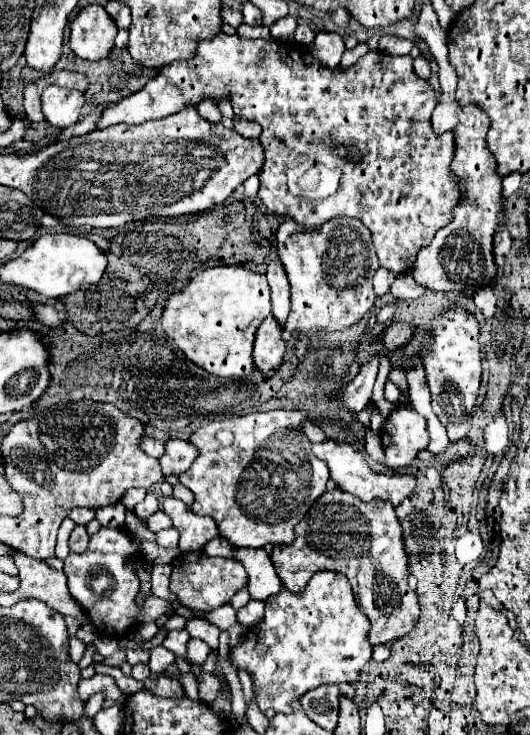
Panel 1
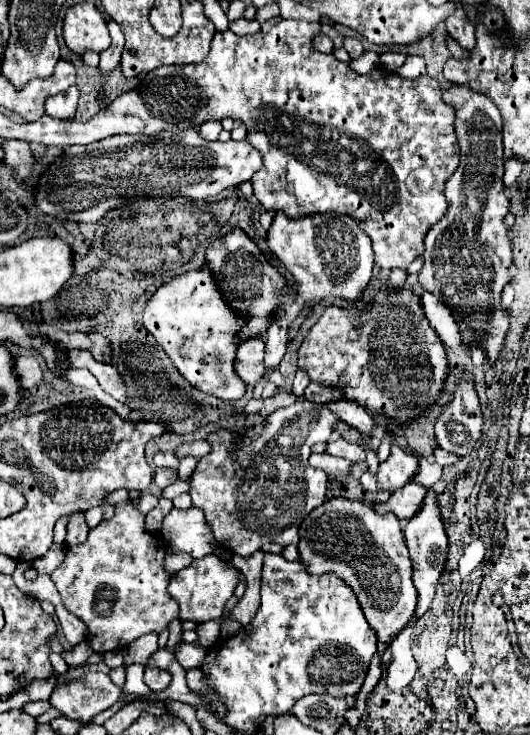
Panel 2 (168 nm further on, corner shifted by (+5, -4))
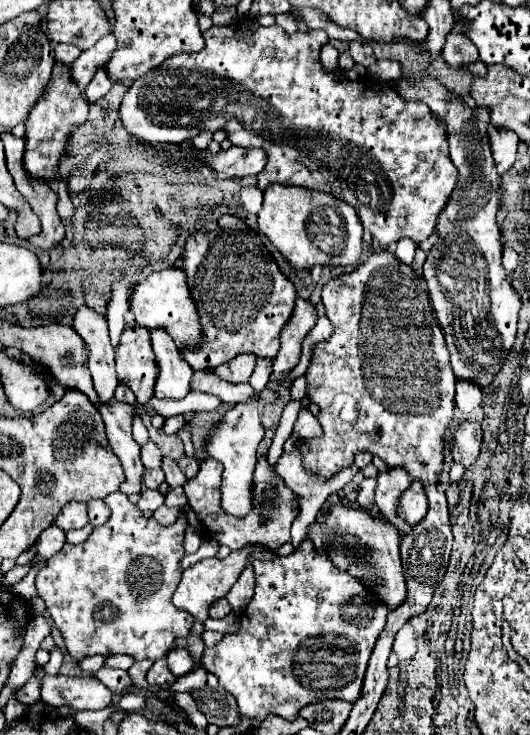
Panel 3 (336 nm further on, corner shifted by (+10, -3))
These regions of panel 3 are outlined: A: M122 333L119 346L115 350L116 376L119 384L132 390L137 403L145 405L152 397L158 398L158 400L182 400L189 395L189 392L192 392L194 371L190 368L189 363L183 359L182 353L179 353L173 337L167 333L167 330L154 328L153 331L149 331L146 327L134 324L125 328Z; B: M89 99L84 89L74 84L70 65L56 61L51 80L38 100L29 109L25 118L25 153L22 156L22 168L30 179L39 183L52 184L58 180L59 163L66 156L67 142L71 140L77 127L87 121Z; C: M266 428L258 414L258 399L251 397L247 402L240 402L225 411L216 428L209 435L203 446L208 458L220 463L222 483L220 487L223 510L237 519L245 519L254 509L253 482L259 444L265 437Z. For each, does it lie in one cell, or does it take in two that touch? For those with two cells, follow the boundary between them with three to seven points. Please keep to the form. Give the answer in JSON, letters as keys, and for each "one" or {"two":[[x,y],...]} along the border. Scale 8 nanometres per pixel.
{"A":{"two":[[151,331],[152,352],[158,365],[153,390],[154,396]]},"B":"one","C":"one"}

